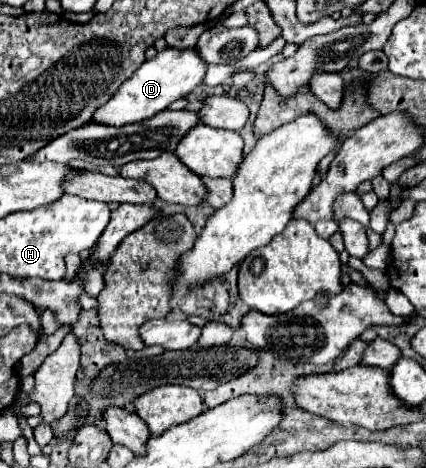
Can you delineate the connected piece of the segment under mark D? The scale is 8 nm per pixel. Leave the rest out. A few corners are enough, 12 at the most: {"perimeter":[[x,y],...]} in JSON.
{"perimeter":[[167,46],[93,114],[147,120],[203,82],[207,64]]}

